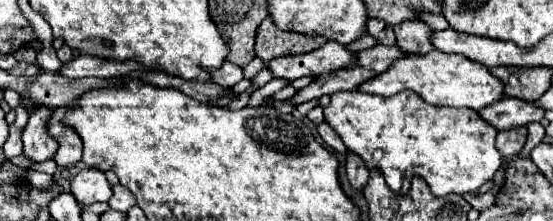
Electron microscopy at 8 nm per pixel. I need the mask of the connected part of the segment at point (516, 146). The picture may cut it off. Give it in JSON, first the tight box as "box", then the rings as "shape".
{"box":[496,127,528,159],"shape":[[[516,127],[516,129],[510,129],[510,131],[498,133],[496,147],[498,147],[502,159],[518,155],[520,149],[524,147],[524,143],[526,143],[526,135],[528,135],[526,127]]]}

